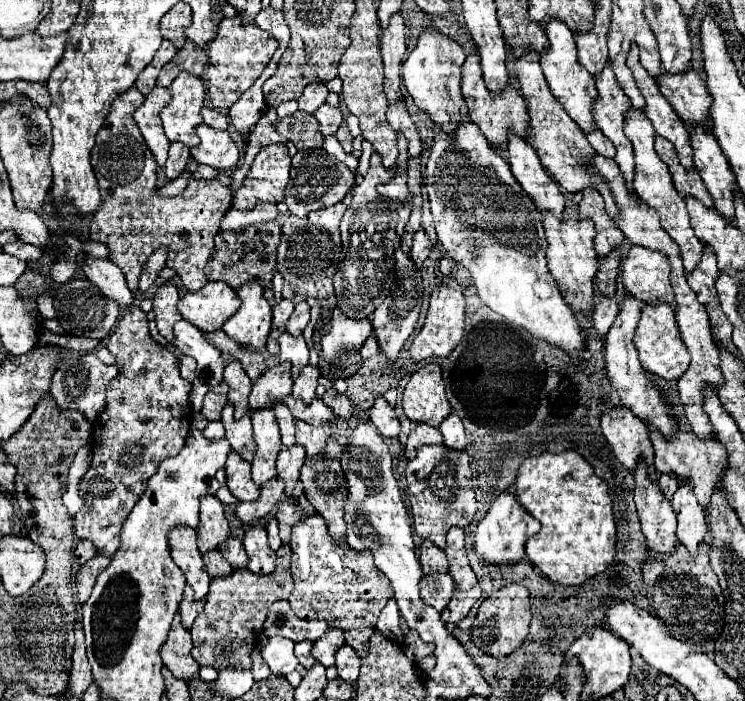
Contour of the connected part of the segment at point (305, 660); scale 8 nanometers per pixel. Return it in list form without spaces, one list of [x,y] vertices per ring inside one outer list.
[[[311,641],[295,643],[295,657],[299,659],[299,663],[301,663],[305,669],[311,669],[311,665],[315,663],[315,659],[313,659],[313,655],[311,655],[311,649],[313,649],[313,643],[311,643]]]

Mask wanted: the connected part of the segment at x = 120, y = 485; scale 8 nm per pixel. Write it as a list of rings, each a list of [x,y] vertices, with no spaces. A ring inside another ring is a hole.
[[[139,305],[127,307],[107,349],[121,359],[119,375],[109,383],[107,407],[93,423],[93,463],[79,489],[89,509],[75,515],[75,533],[79,539],[93,541],[101,555],[113,557],[119,549],[121,527],[143,495],[147,479],[165,457],[183,449],[189,431],[191,383],[179,375],[175,355],[151,339],[147,317]]]

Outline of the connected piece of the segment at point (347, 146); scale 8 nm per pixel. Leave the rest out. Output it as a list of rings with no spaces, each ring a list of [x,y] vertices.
[[[345,121],[339,125],[335,137],[337,137],[339,143],[343,145],[343,149],[349,153],[349,151],[351,151],[351,141],[353,141],[353,137],[351,137],[351,133],[349,133],[349,129],[347,129],[347,125],[345,125]]]

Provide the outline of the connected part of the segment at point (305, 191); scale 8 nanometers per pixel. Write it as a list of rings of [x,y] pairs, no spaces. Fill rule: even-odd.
[[[305,149],[293,155],[291,163],[291,177],[285,189],[285,203],[289,211],[297,217],[305,217],[311,211],[327,209],[345,199],[349,189],[355,185],[355,175],[335,157],[327,155],[323,149]]]

